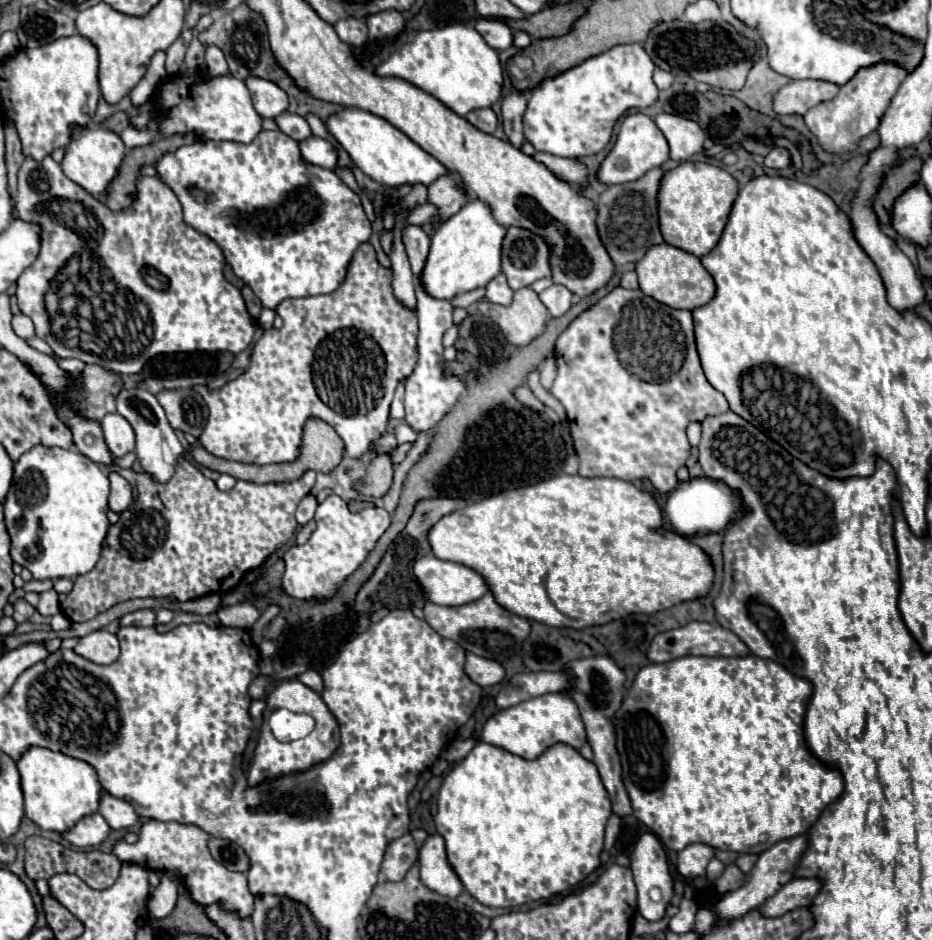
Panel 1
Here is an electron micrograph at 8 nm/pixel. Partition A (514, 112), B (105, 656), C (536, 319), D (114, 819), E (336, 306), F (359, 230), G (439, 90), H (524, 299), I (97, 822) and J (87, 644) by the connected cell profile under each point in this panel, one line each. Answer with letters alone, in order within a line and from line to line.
A
B J
C H
D
E
F
G
I

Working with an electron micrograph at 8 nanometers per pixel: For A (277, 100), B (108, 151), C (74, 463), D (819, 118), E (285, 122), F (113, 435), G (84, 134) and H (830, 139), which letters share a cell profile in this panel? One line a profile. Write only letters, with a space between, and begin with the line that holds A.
A
B G
C
D H
E
F

